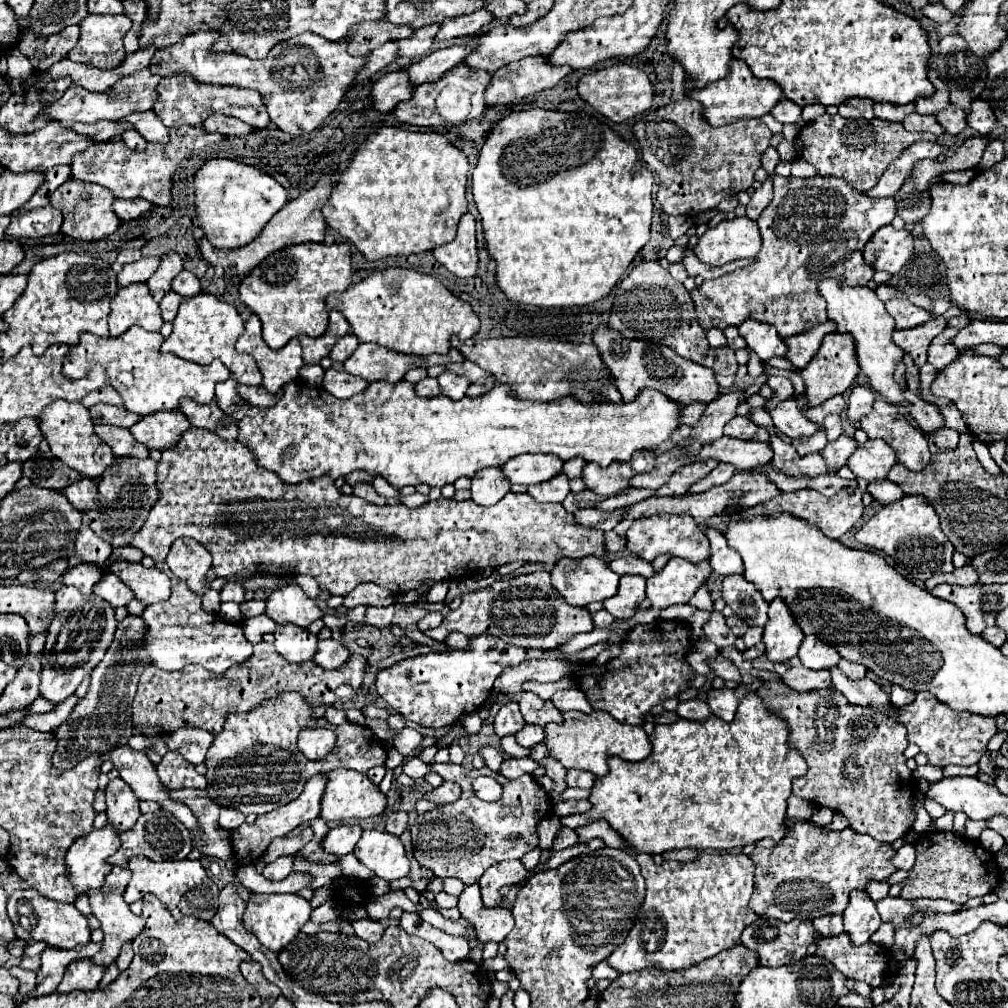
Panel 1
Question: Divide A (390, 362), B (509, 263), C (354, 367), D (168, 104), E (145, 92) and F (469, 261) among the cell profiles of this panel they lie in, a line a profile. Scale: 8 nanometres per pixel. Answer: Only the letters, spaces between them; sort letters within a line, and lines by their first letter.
A C
B
D
E
F

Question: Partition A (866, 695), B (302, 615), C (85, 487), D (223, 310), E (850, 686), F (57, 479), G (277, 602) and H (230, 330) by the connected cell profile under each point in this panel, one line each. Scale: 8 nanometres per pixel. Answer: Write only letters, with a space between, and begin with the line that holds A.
A E
B G
C
D H
F

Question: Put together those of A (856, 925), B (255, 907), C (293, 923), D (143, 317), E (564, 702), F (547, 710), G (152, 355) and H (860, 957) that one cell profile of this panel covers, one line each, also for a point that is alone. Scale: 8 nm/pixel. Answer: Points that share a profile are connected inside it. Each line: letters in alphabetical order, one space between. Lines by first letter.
A
B C
D
E
F
G
H

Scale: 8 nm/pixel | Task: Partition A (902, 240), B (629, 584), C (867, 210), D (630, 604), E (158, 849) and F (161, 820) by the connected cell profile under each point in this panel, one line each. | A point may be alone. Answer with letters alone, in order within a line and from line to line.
A
B D
C
E F

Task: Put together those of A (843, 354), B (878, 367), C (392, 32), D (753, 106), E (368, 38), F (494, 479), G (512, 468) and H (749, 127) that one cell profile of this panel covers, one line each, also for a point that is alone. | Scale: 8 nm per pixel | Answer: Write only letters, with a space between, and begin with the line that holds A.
A
B
C E
D
F
G
H

